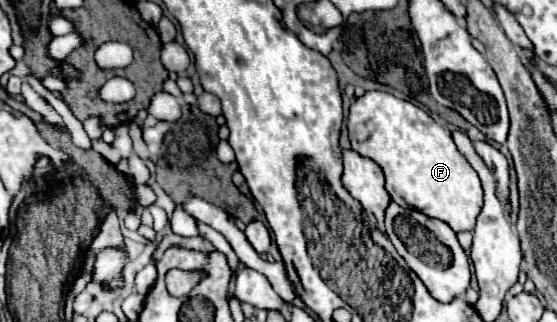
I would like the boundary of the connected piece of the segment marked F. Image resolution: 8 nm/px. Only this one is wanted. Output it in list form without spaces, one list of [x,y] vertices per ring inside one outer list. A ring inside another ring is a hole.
[[[366,91],[350,105],[348,137],[354,151],[380,165],[392,201],[436,217],[456,233],[474,229],[484,203],[480,179],[454,147],[450,131],[438,125],[426,111],[392,93]]]

